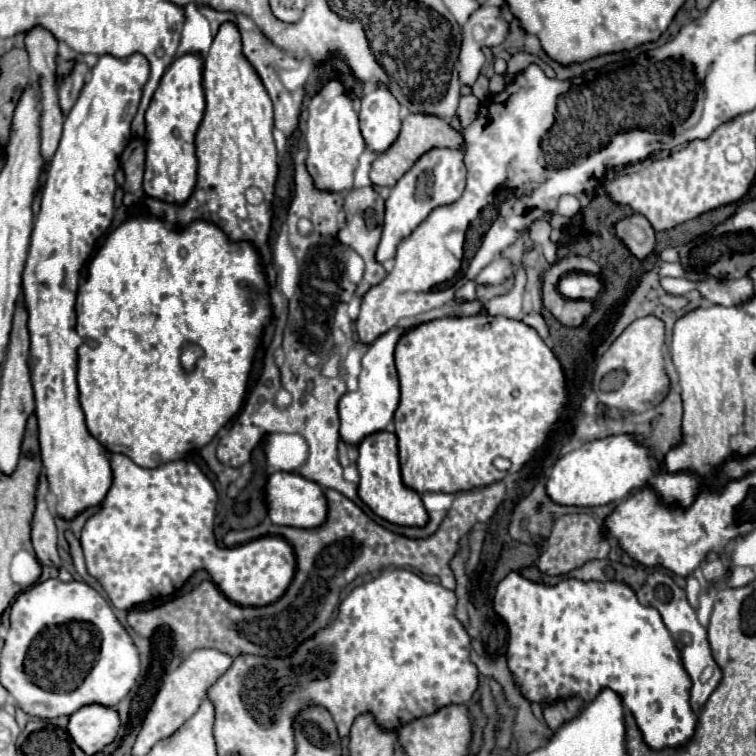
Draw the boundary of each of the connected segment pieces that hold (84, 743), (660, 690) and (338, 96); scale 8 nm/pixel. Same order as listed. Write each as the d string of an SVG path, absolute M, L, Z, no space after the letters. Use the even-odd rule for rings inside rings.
M91 703L71 715L67 729L87 755L95 755L117 737L119 713L111 707Z
M511 572L497 585L493 607L507 623L507 664L527 699L541 705L545 697L581 695L585 701L591 701L603 687L609 687L621 695L625 707L635 715L649 747L663 749L685 745L693 735L697 715L689 705L689 675L681 669L677 645L665 629L657 609L641 605L629 585L621 581L599 583L579 579L563 579L557 585L543 585ZM537 617L545 619L541 631L537 631Z
M339 75L331 77L309 103L307 119L307 169L317 185L317 189L345 193L353 189L353 171L359 163L359 155L365 151L365 139L359 129L359 115L353 109L353 99L347 97L345 85Z

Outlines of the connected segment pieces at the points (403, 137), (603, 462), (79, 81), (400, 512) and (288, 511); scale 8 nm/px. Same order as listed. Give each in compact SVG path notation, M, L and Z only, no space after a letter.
M409 113L403 119L403 127L401 133L397 137L397 141L383 153L377 155L377 159L371 165L371 181L373 185L387 185L393 187L409 169L411 165L429 149L433 147L461 147L461 137L457 137L457 131L451 129L451 125L435 115L425 115L425 113Z
M613 435L597 441L589 441L583 447L563 455L555 465L547 479L545 491L557 505L571 507L597 507L617 503L619 497L627 497L631 489L641 489L651 485L661 501L679 503L681 507L689 507L701 481L693 477L693 473L665 473L659 467L661 463L651 457L649 449L641 449L641 445L631 435Z
M75 59L75 67L73 71L61 79L61 85L59 85L59 107L63 111L63 117L71 111L71 107L75 105L79 93L81 93L81 87L85 83L85 77L89 73L89 67L85 63L81 63L79 59Z
M381 431L381 433L373 433L373 437L365 437L365 441L361 441L359 445L357 469L361 475L359 497L375 515L401 527L425 527L427 525L429 513L421 497L413 489L409 489L401 479L399 457L397 457L397 437L393 433Z
M273 473L267 481L269 493L269 519L275 525L287 527L301 527L301 529L315 529L325 523L327 519L327 499L325 491L315 483L297 473Z

